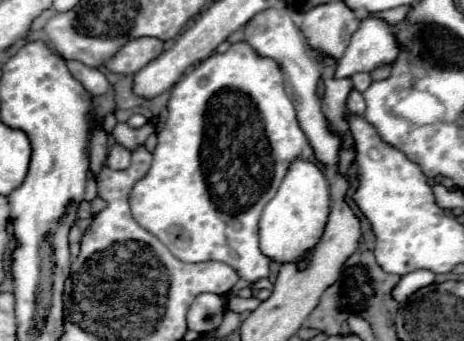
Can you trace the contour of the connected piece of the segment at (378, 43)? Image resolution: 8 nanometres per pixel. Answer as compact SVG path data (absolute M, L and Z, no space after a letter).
M362 19L358 31L352 35L348 49L338 61L336 79L348 79L356 71L372 71L380 65L390 65L398 57L390 25L380 19Z

